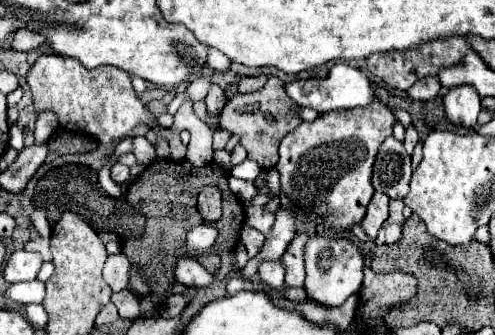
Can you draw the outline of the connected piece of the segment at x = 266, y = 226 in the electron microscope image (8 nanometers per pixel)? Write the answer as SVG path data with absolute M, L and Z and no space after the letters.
M248 207L246 209L246 225L256 227L258 231L262 231L266 235L266 233L270 233L270 229L274 225L274 213L270 213L262 207Z

